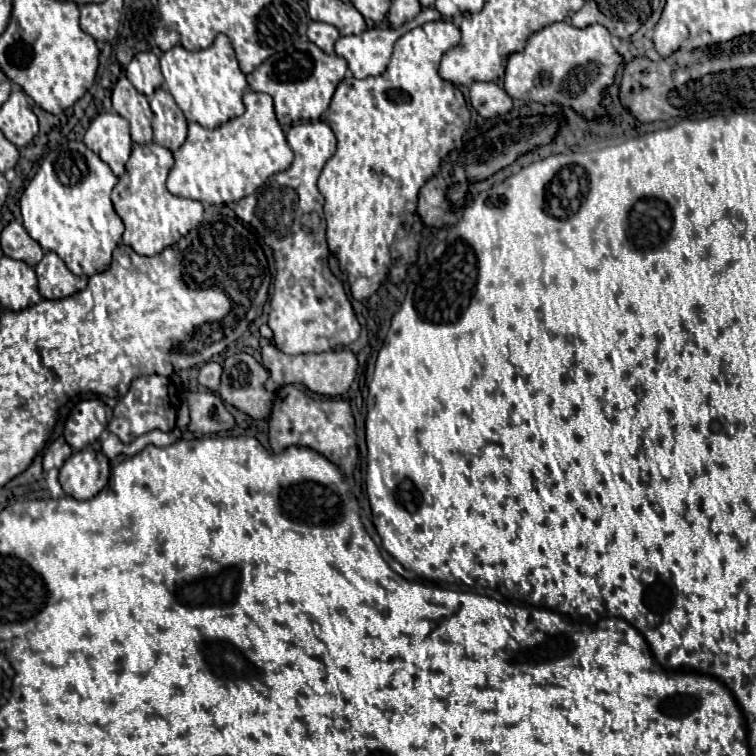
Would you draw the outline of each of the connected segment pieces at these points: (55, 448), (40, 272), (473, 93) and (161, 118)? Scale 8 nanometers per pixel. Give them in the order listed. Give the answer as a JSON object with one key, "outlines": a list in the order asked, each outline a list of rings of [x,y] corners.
{"outlines":[[[[57,438],[53,440],[47,448],[45,448],[45,454],[43,454],[43,470],[49,472],[51,468],[59,468],[69,456],[71,456],[71,446],[63,440],[63,438]]],[[[47,252],[43,256],[35,266],[35,274],[39,280],[39,294],[49,300],[73,296],[87,286],[87,278],[75,276],[55,252]]],[[[475,82],[469,88],[469,98],[473,108],[483,116],[483,118],[495,118],[499,114],[505,114],[511,110],[511,98],[507,92],[497,86],[495,82]]],[[[163,88],[155,90],[149,102],[155,114],[153,116],[153,140],[171,152],[177,152],[179,146],[187,138],[187,120],[183,112],[175,104],[173,96]]]]}

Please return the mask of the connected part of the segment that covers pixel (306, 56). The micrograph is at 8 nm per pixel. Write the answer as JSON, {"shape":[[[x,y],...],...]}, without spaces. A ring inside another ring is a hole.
{"shape":[[[309,40],[299,42],[291,52],[279,52],[269,56],[255,72],[247,74],[247,84],[253,92],[267,92],[275,102],[275,114],[281,126],[289,126],[299,120],[319,120],[329,108],[337,84],[347,72],[347,62],[335,54],[325,54]]]}

